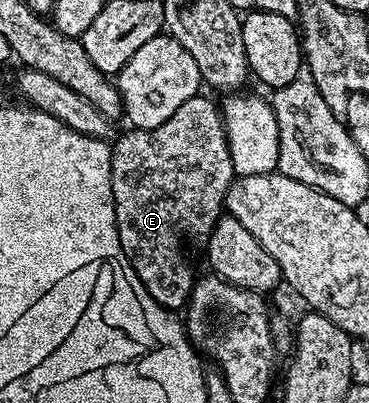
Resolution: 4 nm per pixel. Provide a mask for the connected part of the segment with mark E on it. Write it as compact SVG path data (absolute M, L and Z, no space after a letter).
M199 94L182 103L173 116L156 129L132 128L112 144L112 193L122 250L150 298L169 310L187 309L192 296L194 275L184 240L210 235L225 211L224 199L236 176L221 105L204 96Z

